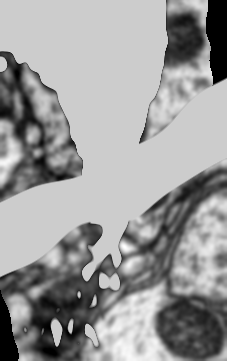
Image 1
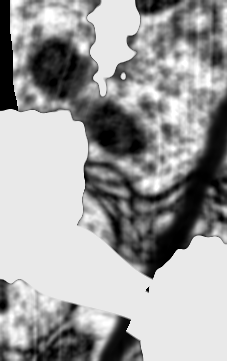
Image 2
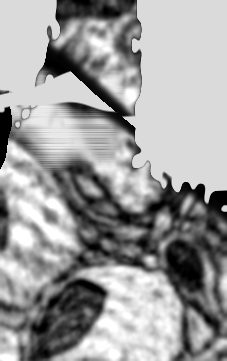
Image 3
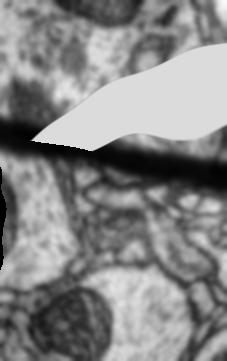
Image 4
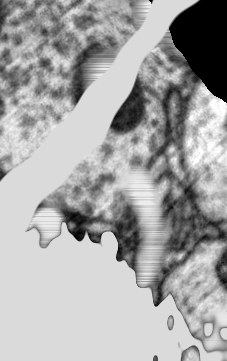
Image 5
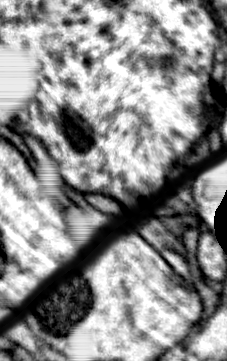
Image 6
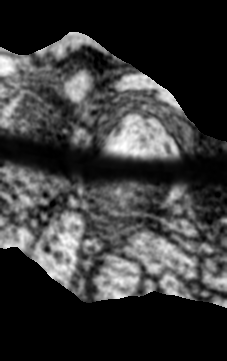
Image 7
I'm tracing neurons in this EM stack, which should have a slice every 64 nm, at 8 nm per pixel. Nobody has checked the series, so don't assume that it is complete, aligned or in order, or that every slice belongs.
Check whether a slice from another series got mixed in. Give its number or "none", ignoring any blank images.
7

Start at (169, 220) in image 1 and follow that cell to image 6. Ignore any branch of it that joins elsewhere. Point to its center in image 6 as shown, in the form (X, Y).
(109, 206)

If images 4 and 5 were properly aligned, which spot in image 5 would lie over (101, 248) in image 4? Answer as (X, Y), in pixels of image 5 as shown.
(189, 234)

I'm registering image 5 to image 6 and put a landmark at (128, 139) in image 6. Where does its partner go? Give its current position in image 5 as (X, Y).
(94, 168)

